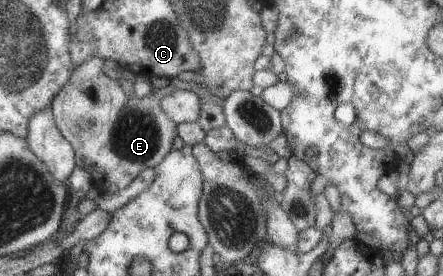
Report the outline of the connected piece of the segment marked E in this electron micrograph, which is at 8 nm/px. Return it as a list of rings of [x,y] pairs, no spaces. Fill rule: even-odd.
[[[93,56],[89,62],[75,69],[71,80],[63,86],[63,90],[55,97],[52,108],[59,130],[73,144],[76,152],[76,165],[91,174],[92,184],[102,194],[117,192],[127,188],[145,168],[157,166],[166,154],[171,152],[171,142],[177,134],[177,125],[162,110],[154,89],[147,96],[139,98],[130,96],[123,90],[119,80],[109,78],[103,70],[105,60],[101,56]]]

